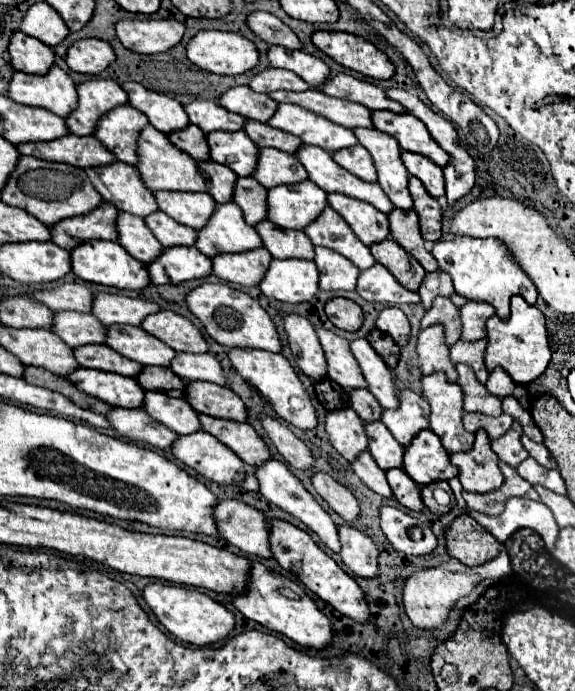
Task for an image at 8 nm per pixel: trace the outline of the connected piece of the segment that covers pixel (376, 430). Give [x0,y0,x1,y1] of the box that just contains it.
[366,422,404,470]

